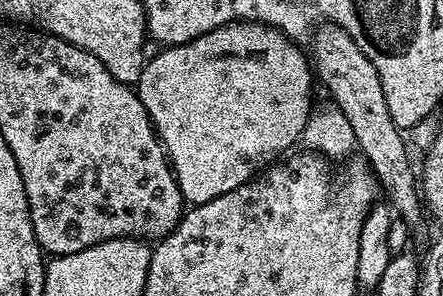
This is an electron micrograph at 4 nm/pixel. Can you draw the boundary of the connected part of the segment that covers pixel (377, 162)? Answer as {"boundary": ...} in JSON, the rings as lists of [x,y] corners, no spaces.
{"boundary":[[[320,24],[315,27],[314,33],[311,35],[312,54],[310,50],[310,60],[314,65],[315,75],[318,82],[328,89],[328,94],[334,105],[344,113],[346,120],[350,120],[350,128],[354,128],[354,136],[356,144],[361,154],[372,167],[372,173],[375,174],[377,183],[388,192],[390,205],[402,221],[409,228],[416,228],[426,219],[426,207],[422,201],[421,191],[418,189],[418,174],[412,171],[412,162],[408,159],[408,150],[404,147],[405,135],[400,127],[394,124],[394,120],[390,116],[390,108],[386,104],[386,96],[382,92],[382,80],[378,76],[378,68],[374,68],[374,64],[370,64],[370,60],[366,56],[366,52],[362,52],[362,48],[358,48],[358,44],[354,44],[354,40],[350,36],[350,32],[346,32],[342,27],[335,24]]]}

